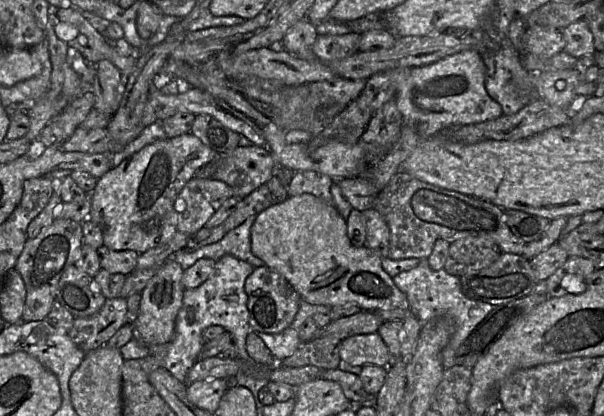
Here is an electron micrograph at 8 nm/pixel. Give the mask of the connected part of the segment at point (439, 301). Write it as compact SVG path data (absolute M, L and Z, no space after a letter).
M428 258L420 259L416 267L401 272L392 279L398 289L406 295L409 305L408 310L415 314L421 327L435 318L446 318L454 323L454 333L442 350L442 365L444 369L455 366L457 349L472 330L493 310L494 306L467 298L462 292L460 278L448 274L444 268L437 271L432 270Z

